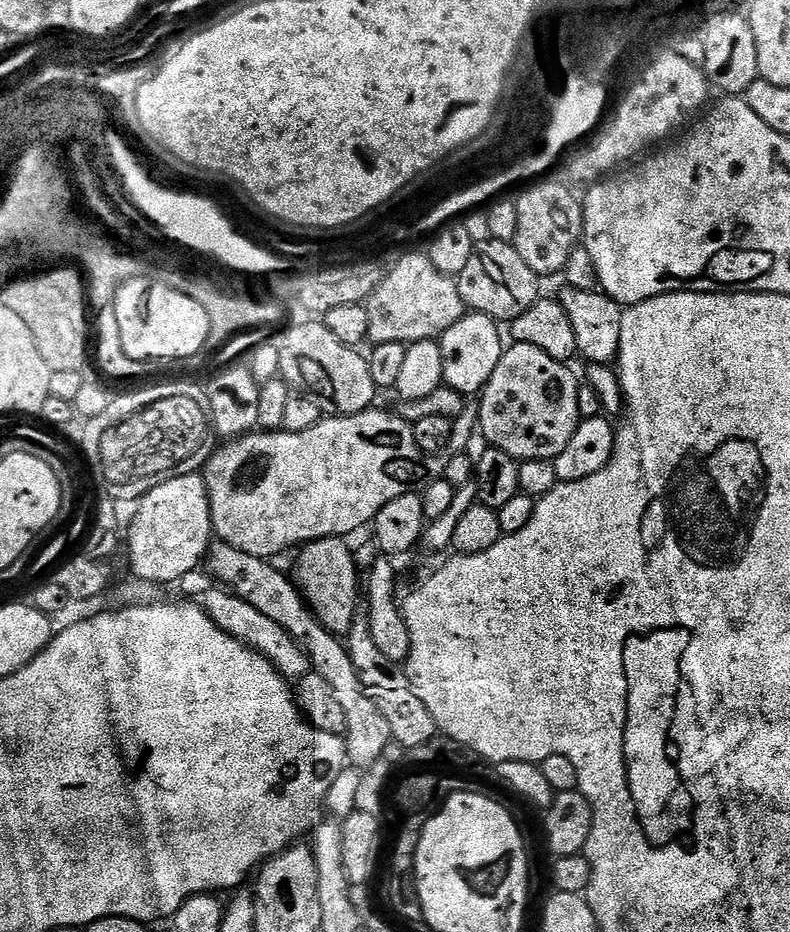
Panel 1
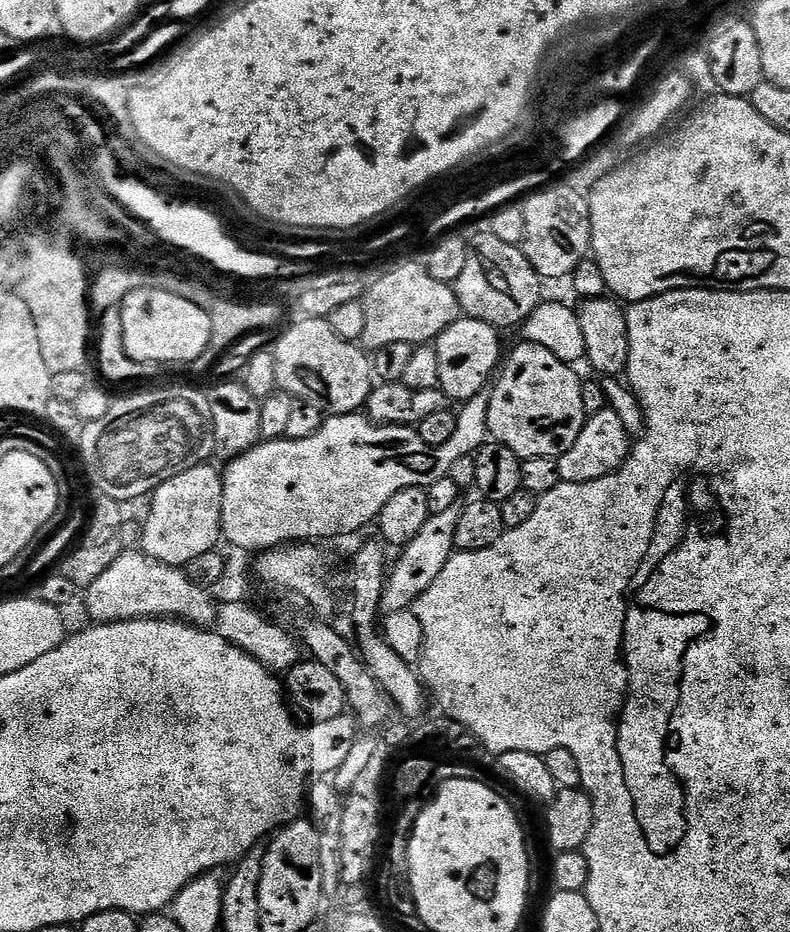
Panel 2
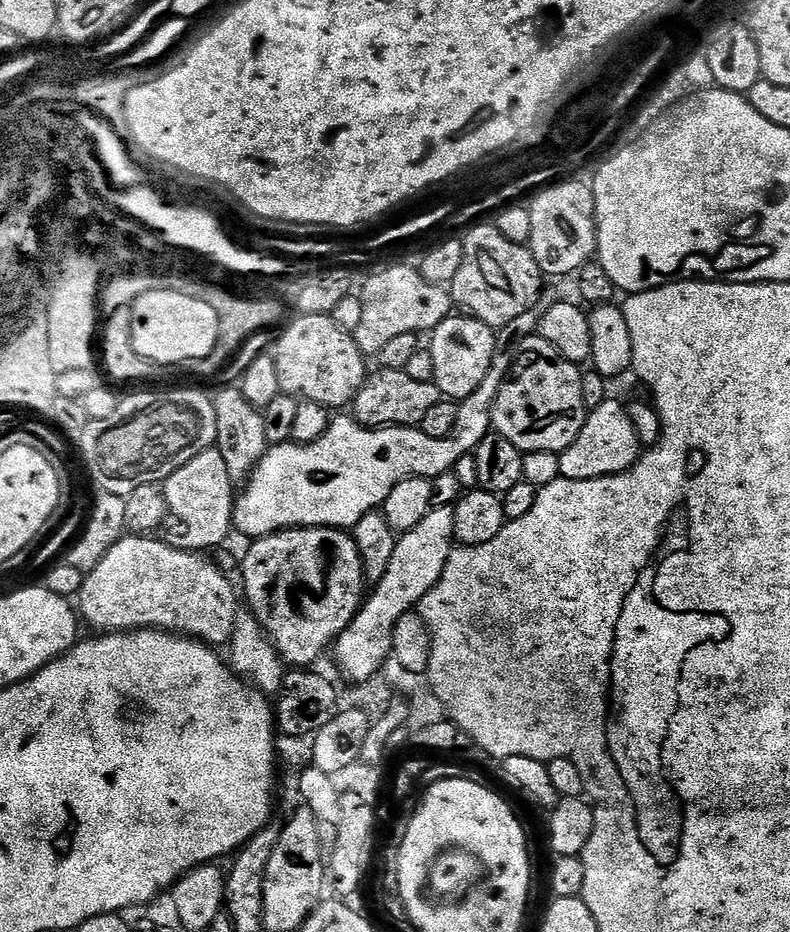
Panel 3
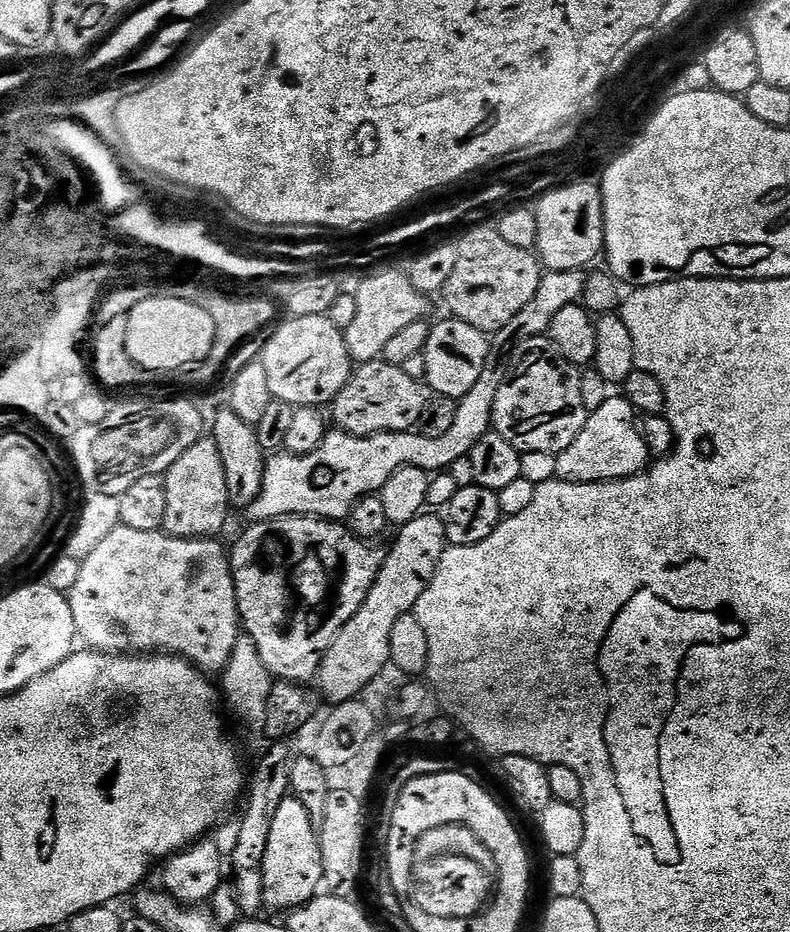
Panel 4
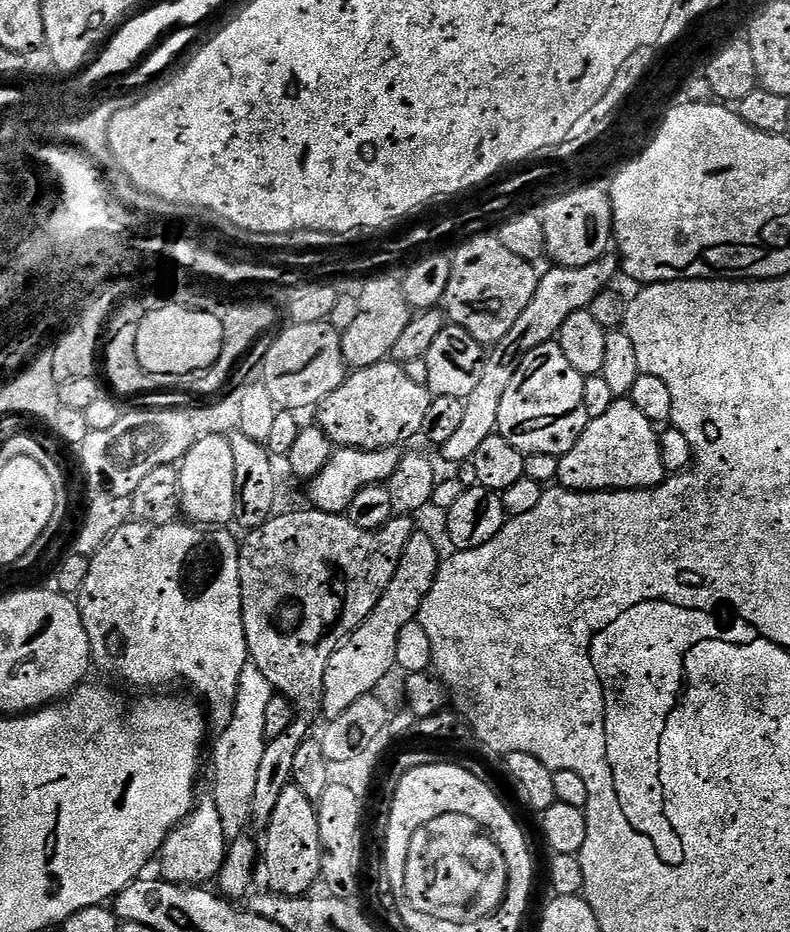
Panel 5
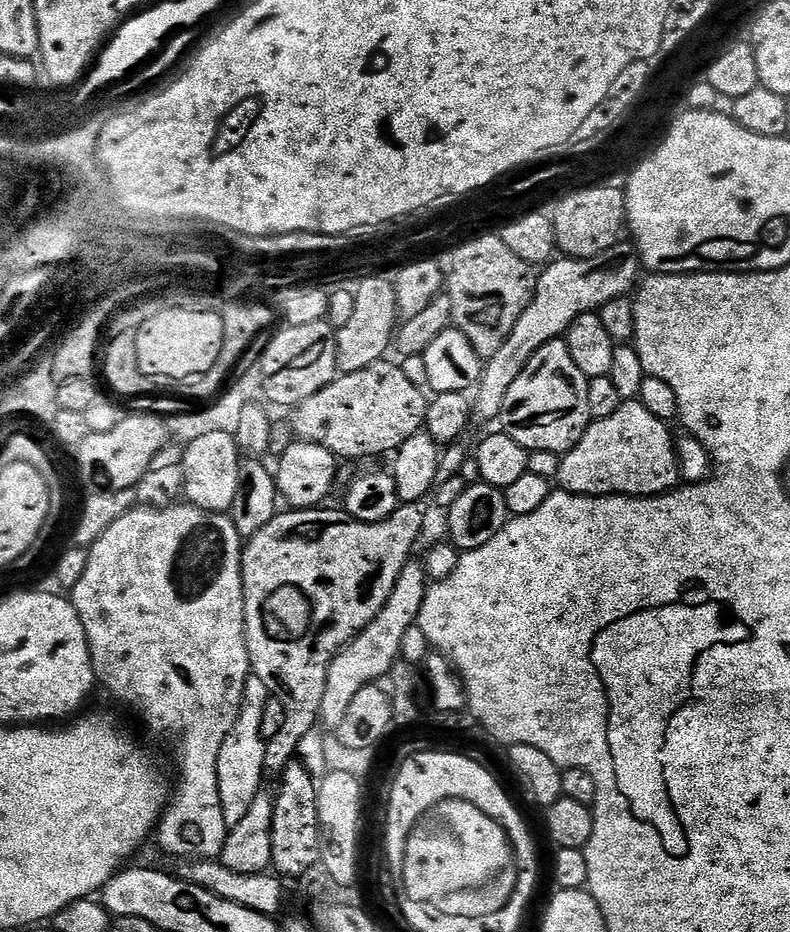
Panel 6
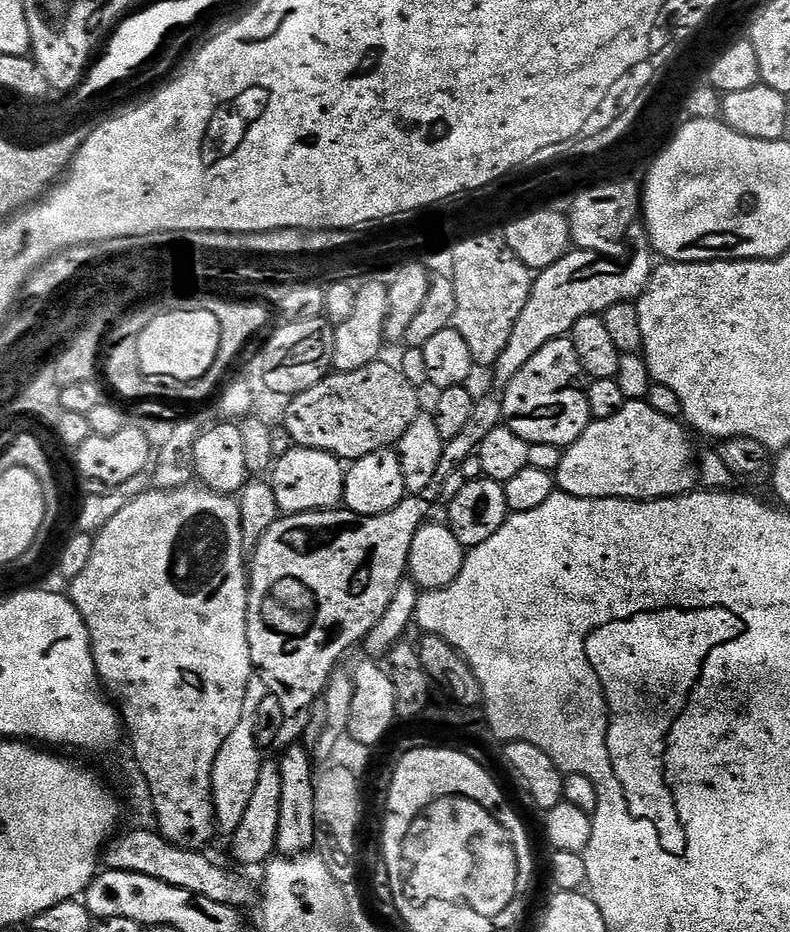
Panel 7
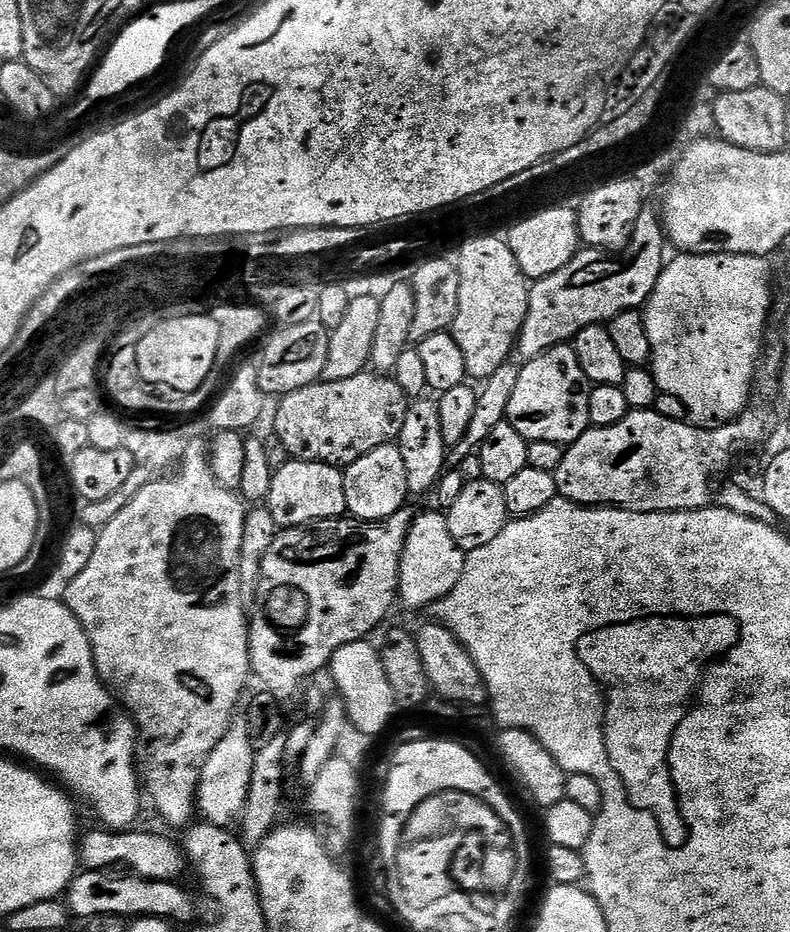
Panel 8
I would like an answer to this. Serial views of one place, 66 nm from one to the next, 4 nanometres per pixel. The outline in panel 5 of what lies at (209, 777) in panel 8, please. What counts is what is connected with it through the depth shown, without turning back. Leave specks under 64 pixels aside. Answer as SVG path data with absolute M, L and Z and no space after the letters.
M251 662L242 670L242 678L236 695L234 714L230 722L223 729L224 732L216 740L216 745L211 745L212 772L216 775L216 781L212 784L211 799L216 801L218 806L218 818L222 818L222 830L229 841L237 840L245 835L246 829L252 824L252 807L254 806L254 789L258 783L258 769L262 762L262 754L266 754L266 746L269 737L266 734L266 710L270 707L270 698L274 695L272 683L266 678L266 674Z

